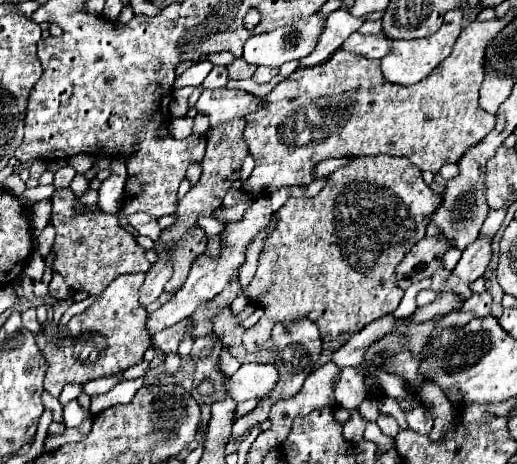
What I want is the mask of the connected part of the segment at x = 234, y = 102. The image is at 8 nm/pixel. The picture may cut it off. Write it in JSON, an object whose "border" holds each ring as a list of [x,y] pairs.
{"border":[[[218,88],[218,90],[204,90],[196,102],[198,114],[206,116],[210,120],[210,128],[228,122],[236,116],[244,116],[256,106],[260,106],[260,98],[254,98],[252,94],[244,90],[228,90],[228,88]]]}

